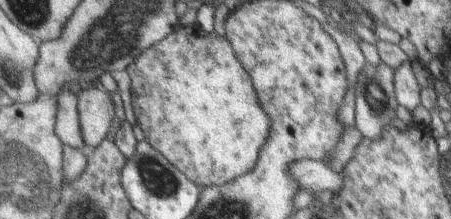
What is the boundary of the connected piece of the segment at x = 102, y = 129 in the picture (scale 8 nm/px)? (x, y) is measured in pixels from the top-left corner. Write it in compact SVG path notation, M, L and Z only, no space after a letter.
M97 84L87 86L77 94L77 110L79 110L79 128L85 144L97 148L107 138L111 125L117 124L111 96Z

